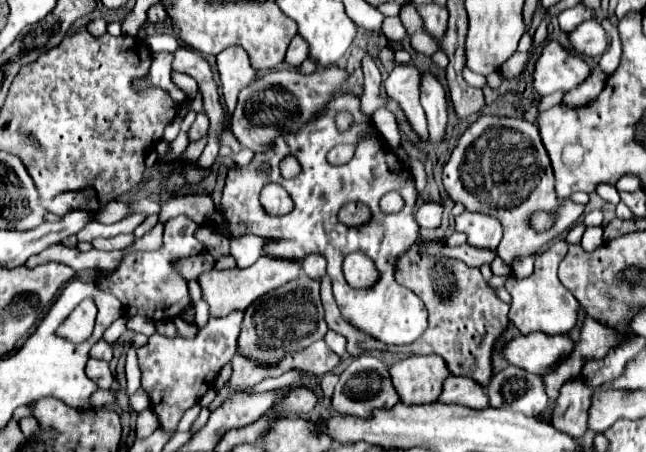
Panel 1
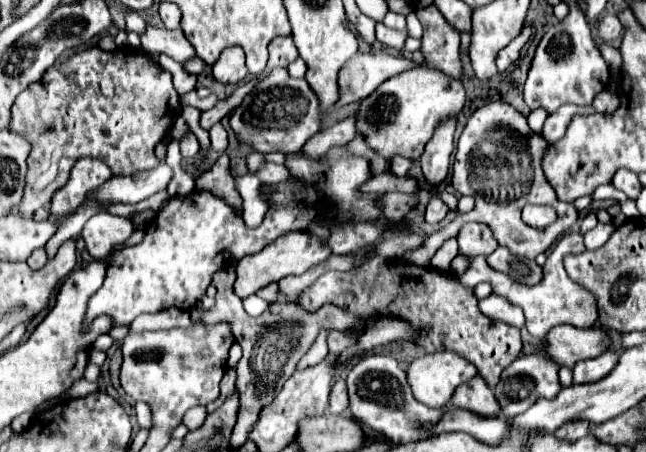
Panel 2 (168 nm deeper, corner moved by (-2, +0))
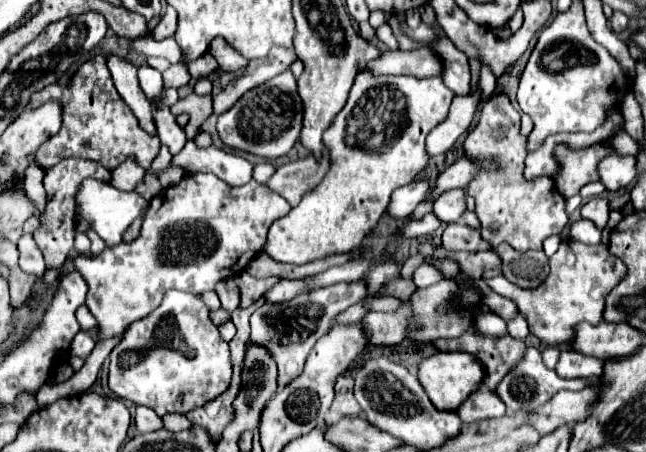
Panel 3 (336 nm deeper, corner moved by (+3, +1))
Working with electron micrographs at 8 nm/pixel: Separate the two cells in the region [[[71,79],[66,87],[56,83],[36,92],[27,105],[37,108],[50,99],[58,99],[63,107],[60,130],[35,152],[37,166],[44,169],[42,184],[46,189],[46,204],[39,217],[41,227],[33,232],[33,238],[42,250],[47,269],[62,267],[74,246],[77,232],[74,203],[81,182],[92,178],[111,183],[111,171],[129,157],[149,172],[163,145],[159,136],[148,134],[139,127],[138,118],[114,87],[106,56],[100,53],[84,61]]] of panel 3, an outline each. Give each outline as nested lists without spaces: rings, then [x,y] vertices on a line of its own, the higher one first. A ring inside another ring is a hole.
[[[100,53],[84,61],[71,79],[66,87],[58,83],[51,84],[33,94],[28,101],[28,108],[37,108],[50,99],[58,99],[63,107],[60,130],[35,152],[37,166],[47,169],[66,158],[83,158],[101,164],[108,171],[114,171],[129,157],[133,157],[140,167],[149,172],[163,144],[159,136],[148,134],[139,127],[138,118],[114,87],[106,56]]]
[[[66,158],[51,168],[44,169],[42,184],[46,189],[46,204],[43,212],[40,213],[41,227],[33,232],[33,238],[38,248],[42,250],[47,269],[58,269],[69,258],[70,250],[74,246],[74,235],[76,226],[75,197],[81,182],[92,178],[101,182],[111,183],[112,173],[101,164],[83,158]]]

